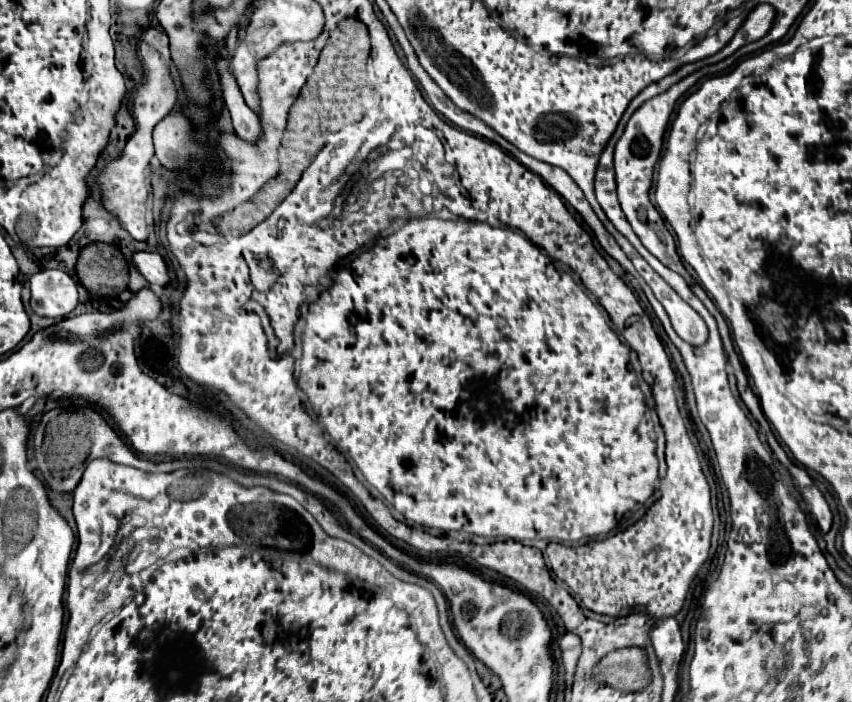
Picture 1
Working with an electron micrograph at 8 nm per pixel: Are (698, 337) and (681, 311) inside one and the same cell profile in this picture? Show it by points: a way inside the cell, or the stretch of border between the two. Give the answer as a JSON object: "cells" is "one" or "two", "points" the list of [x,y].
{"cells":"one","points":[[696,321]]}

